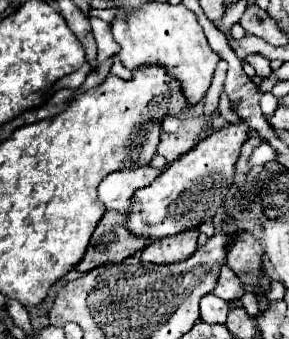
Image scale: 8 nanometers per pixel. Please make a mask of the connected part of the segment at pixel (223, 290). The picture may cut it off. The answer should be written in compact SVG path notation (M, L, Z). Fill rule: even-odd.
M222 266L220 268L220 278L218 278L218 284L214 288L214 294L226 302L232 302L232 300L238 300L244 290L242 290L242 284L238 280L238 276L232 272L232 268L228 266Z

